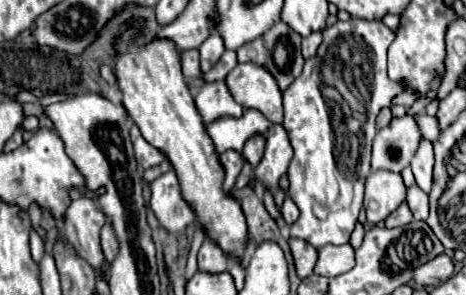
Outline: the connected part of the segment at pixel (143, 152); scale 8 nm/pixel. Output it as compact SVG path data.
M132 125L132 129L130 129L130 139L132 139L132 145L134 145L136 161L138 161L144 169L150 169L150 167L154 167L154 165L158 165L158 163L162 163L162 161L166 159L166 155L164 155L160 149L152 147L152 145L142 137L142 133L140 133L140 129L138 129L136 125Z

